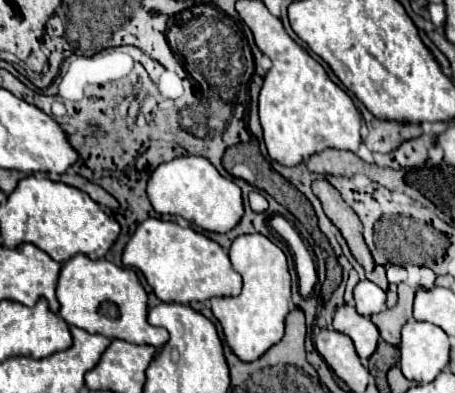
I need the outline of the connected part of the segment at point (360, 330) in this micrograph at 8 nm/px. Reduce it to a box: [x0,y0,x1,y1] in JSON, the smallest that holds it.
[334,305,378,363]

